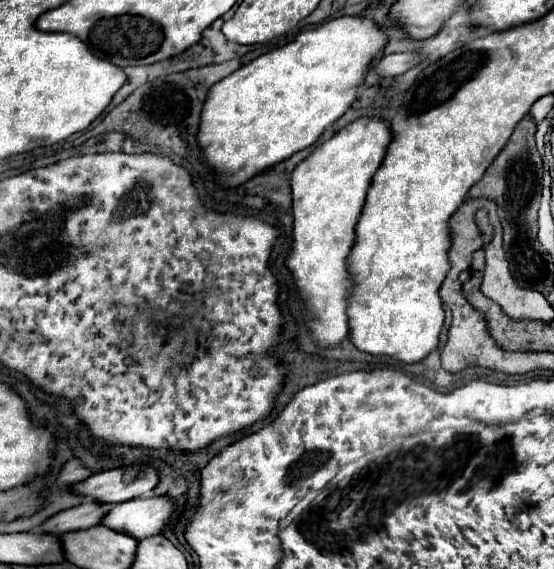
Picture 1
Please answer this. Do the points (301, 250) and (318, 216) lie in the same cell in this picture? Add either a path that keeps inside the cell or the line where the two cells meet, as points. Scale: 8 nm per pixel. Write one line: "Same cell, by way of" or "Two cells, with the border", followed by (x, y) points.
Same cell, by way of (309, 235)

